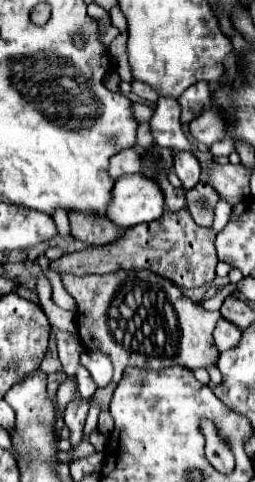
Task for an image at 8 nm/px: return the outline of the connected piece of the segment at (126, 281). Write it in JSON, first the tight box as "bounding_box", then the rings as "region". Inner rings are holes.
{"bounding_box":[61,269,221,435],"region":[[[121,269],[115,273],[83,275],[83,277],[63,273],[61,281],[63,281],[63,287],[67,289],[67,293],[77,301],[77,325],[79,325],[77,331],[79,331],[83,345],[87,349],[99,349],[105,355],[109,355],[113,361],[113,367],[115,367],[113,381],[105,389],[97,389],[95,395],[91,397],[101,407],[99,425],[97,425],[99,433],[109,435],[113,429],[113,417],[109,415],[109,399],[127,365],[157,371],[157,369],[165,369],[165,367],[173,367],[173,365],[181,365],[187,369],[199,369],[199,367],[207,369],[217,363],[219,349],[213,345],[213,329],[215,329],[215,323],[221,317],[221,313],[205,311],[201,305],[187,299],[179,291],[179,287],[175,287],[169,279],[155,275],[151,271],[123,271]]]}

